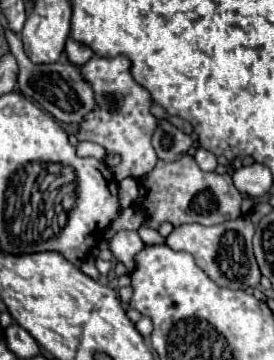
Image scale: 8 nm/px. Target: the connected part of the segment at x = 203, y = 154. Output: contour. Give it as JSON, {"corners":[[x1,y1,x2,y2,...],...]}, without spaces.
{"corners":[[203,147,197,149,195,161,197,161,197,165,199,165,203,171,215,171,215,167,217,167,217,157,215,157,213,153,205,151]]}

